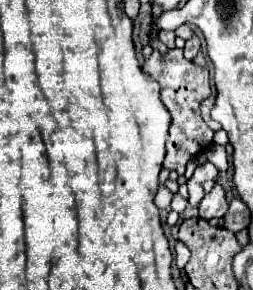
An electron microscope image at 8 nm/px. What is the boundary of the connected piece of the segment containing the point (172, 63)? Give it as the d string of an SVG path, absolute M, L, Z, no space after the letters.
M175 48L169 50L167 56L161 56L159 50L153 50L153 54L145 60L143 70L149 72L161 86L161 100L165 108L171 114L171 128L169 128L169 140L167 140L167 156L163 162L163 168L175 170L177 174L185 174L185 164L191 156L207 150L207 146L213 140L213 130L203 122L199 104L211 94L209 88L209 72L191 60L185 60L183 50Z

